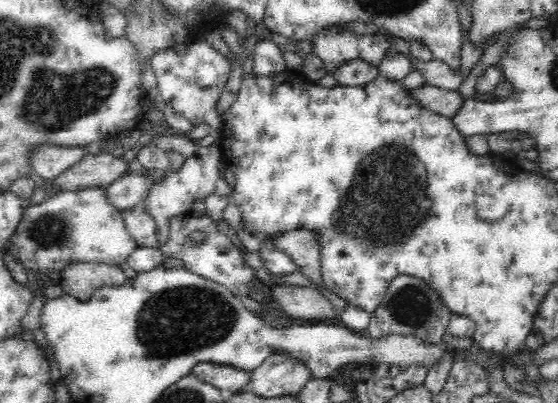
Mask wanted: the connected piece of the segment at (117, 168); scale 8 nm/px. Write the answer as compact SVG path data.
M108 153L85 155L82 161L51 181L59 192L82 192L83 189L106 189L129 173L128 164L121 157Z

